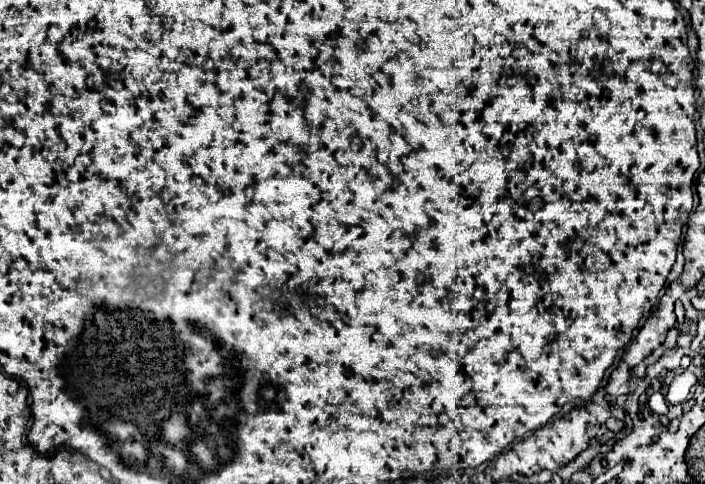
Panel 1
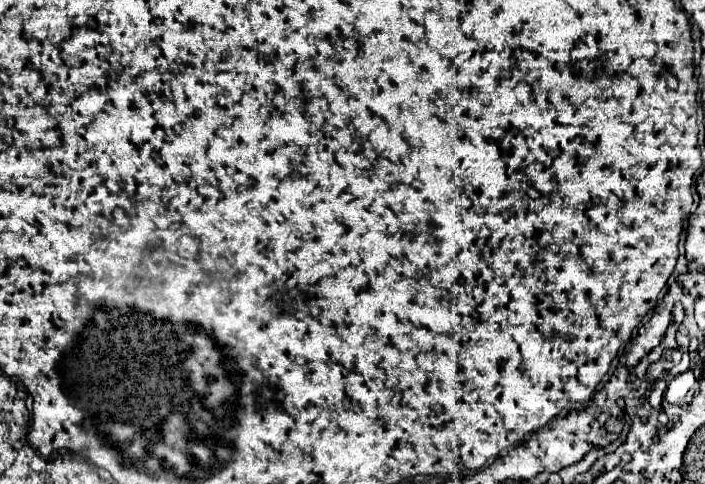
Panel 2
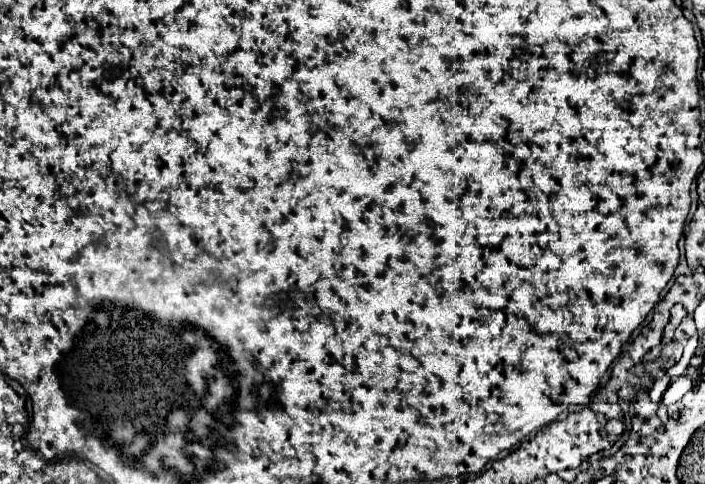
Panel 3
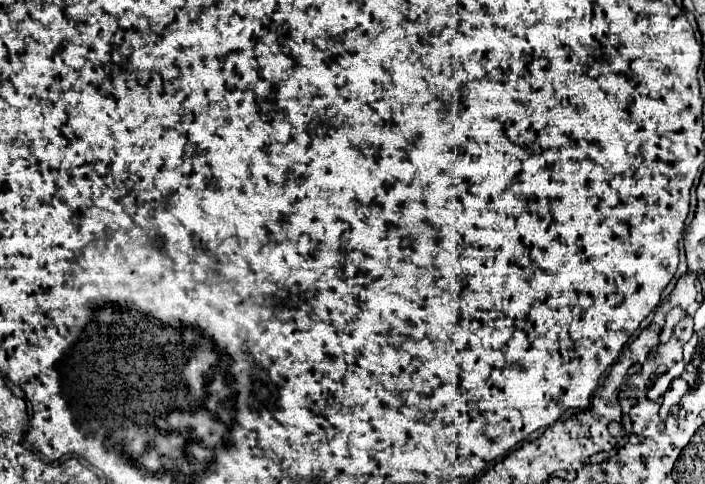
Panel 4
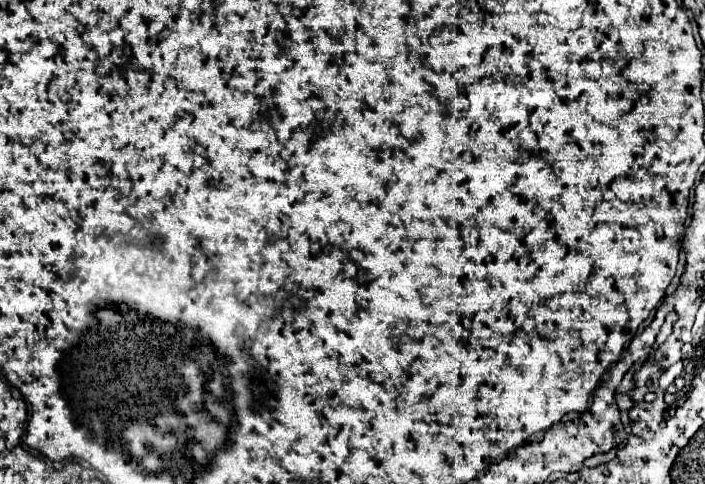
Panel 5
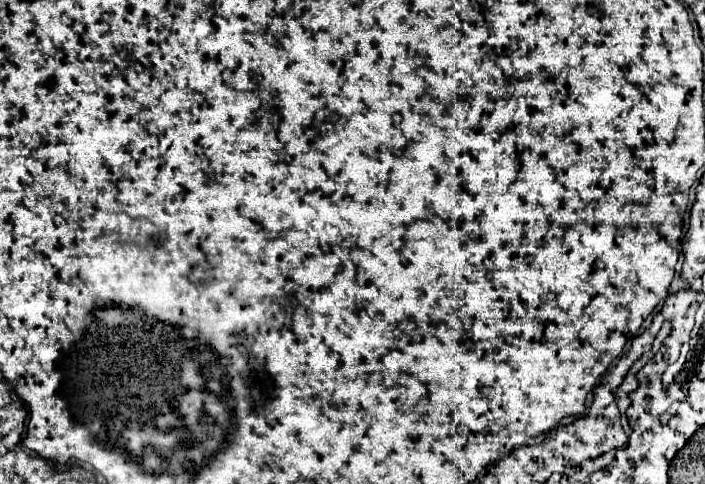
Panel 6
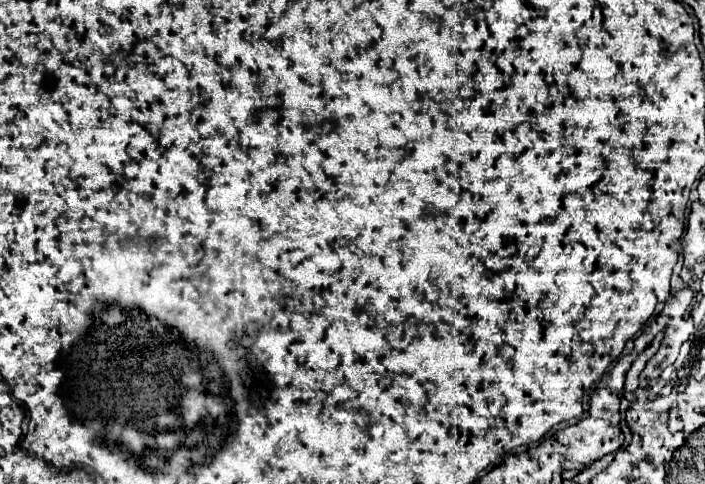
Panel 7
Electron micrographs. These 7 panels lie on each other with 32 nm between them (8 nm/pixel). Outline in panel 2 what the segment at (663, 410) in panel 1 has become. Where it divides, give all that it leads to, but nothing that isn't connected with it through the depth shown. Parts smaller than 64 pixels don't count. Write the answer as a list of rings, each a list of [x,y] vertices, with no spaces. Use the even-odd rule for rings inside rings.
[[[665,378],[658,379],[649,396],[650,404],[658,412],[663,410],[662,402],[663,402],[664,390],[666,388],[667,383],[665,381]]]

